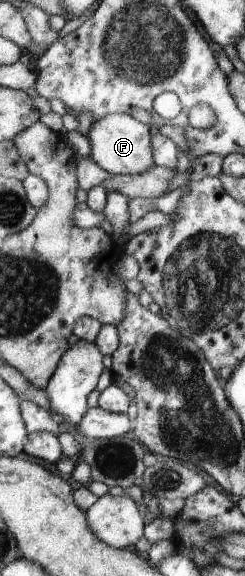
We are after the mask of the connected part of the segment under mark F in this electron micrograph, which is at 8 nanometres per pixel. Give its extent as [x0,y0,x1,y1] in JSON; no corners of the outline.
[87,113,154,174]

